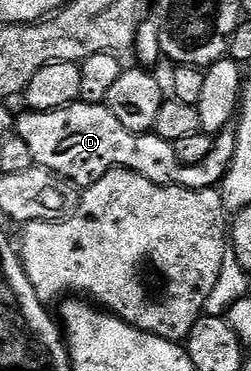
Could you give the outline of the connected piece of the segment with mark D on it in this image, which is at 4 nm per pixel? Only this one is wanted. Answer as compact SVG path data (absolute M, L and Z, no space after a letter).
M80 101L53 112L23 112L17 118L17 133L21 140L25 140L25 144L29 144L29 152L33 152L35 165L59 174L79 188L92 186L110 170L122 168L137 172L158 186L209 190L222 183L235 151L235 132L228 128L214 135L209 156L205 156L201 164L182 166L177 160L172 143L153 132L129 132L121 124L121 120L117 120L117 116L107 110L106 105L94 106Z

